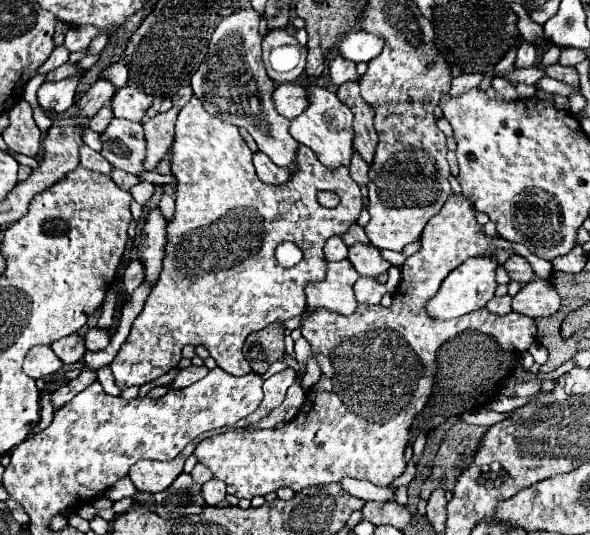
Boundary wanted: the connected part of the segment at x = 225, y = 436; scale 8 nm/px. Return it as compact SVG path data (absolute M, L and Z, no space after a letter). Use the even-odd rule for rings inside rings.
M451 195L447 203L441 207L441 211L425 225L421 235L421 249L407 257L401 267L401 283L397 291L393 293L393 305L383 307L363 307L359 305L353 315L337 315L327 309L315 311L303 325L303 337L309 341L315 361L321 367L321 379L307 391L305 403L301 405L299 413L293 417L293 421L285 423L283 427L273 429L241 429L241 431L227 431L213 437L207 437L199 441L193 455L199 463L209 467L215 475L215 479L225 481L227 493L235 497L253 499L255 495L267 495L271 491L277 491L279 487L291 487L293 491L301 491L311 485L325 485L341 481L343 477L355 477L355 479L367 479L373 485L389 487L399 475L403 475L407 463L405 463L405 449L409 443L409 429L413 425L415 415L425 407L425 403L431 397L433 377L437 371L435 353L437 349L453 339L455 335L473 329L485 335L491 335L497 339L497 343L503 349L509 351L527 351L529 345L535 341L535 321L531 317L525 317L521 313L511 311L505 317L493 315L487 309L479 309L475 313L467 313L459 319L451 321L437 321L425 315L425 303L431 299L439 283L461 263L465 263L471 257L491 257L497 249L509 249L521 257L525 257L535 275L539 279L549 279L553 267L549 261L543 261L541 257L533 255L525 245L511 243L507 239L501 239L499 235L489 237L483 231L483 225L475 219L475 207L467 195Z

